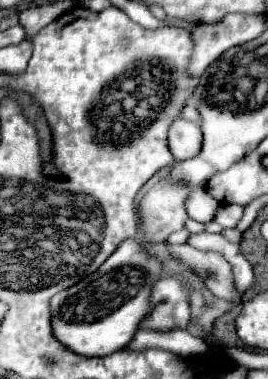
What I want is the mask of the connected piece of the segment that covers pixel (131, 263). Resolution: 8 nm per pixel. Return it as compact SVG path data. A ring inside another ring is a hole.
M135 239L123 241L93 275L87 275L51 299L53 337L65 349L81 357L103 357L123 349L137 331L145 311L149 311L149 291L159 275L159 261L151 259Z

